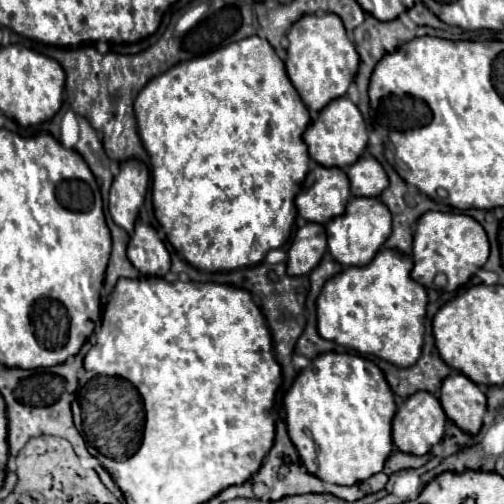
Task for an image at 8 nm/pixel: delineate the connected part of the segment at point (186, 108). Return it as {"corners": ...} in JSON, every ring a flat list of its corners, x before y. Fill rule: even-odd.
{"corners":[[247,37,241,41,235,41,227,47,221,47,205,57,197,57,191,61,183,61,175,65,173,69,153,77,145,89,135,99,135,113,137,113,137,125,139,125,139,137,151,157,151,167,153,167,153,207,155,207,155,217,161,223,161,227,167,233,169,243,185,257,187,263,191,263,197,269,203,271,231,271,239,267,249,267,257,265,263,261,265,253,269,249,281,247,289,235,291,227,297,215,297,209,293,205,293,197,299,193,301,183,305,181,305,175,309,171,309,153,307,145,303,143,301,135,309,125,309,111,303,105,301,97,297,95,293,83,289,81,285,73,283,61,277,57,273,47,269,45,267,39,263,37]]}

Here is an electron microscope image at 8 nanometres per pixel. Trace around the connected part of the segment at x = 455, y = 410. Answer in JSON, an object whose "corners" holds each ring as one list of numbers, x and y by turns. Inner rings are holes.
{"corners":[[463,373,449,375,441,389,439,401,447,417,467,433,479,433,483,425,483,413,487,411,487,397,477,383]]}

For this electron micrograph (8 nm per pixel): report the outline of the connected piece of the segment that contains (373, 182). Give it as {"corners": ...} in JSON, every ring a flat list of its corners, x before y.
{"corners":[[361,155,351,167,347,167,347,177,355,197,377,197,389,185,387,173,371,155]]}

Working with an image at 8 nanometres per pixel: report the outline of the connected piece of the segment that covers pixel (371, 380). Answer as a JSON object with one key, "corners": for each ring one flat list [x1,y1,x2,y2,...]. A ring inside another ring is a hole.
{"corners":[[323,353,299,371,283,397,287,431,303,465,335,485,355,485,379,473,393,451,391,421,395,399,383,371,369,359,349,353]]}

